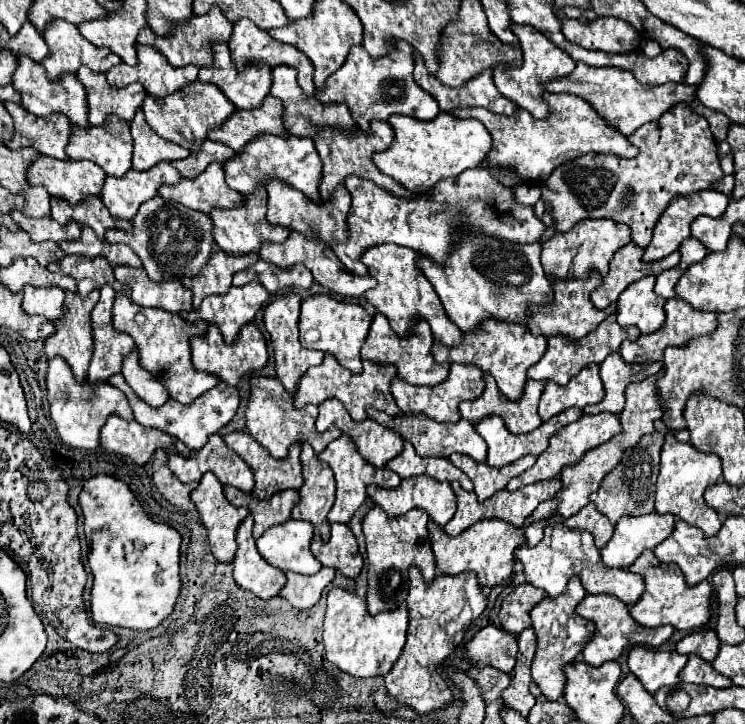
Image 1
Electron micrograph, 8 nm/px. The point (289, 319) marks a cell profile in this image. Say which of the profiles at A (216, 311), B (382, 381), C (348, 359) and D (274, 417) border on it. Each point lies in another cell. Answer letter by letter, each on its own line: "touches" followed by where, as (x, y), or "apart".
A: touches (266, 303)
B: touches (306, 372)
C: touches (298, 334)
D: touches (283, 386)

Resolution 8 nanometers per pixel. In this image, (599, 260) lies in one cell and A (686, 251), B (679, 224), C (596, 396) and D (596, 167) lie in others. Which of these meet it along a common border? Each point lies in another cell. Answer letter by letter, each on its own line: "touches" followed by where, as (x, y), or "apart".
A: apart
B: apart
C: apart
D: touches (599, 218)

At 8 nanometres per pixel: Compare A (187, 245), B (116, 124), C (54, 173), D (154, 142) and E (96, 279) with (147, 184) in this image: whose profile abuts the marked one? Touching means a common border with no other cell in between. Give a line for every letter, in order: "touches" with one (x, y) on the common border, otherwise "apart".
A: touches (141, 204)
B: touches (120, 176)
C: touches (102, 186)
D: touches (153, 166)
E: apart

